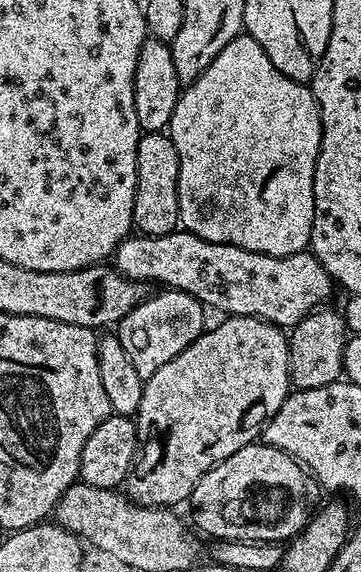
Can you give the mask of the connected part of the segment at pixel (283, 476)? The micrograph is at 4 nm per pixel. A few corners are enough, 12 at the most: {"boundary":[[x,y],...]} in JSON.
{"boundary":[[252,444],[191,493],[212,539],[283,544],[320,487],[296,458]]}

